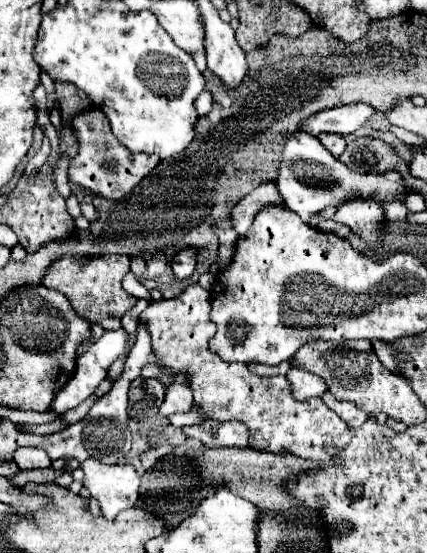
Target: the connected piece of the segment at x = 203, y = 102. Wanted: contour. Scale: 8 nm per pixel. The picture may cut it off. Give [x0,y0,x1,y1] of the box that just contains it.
[195,91,213,116]

